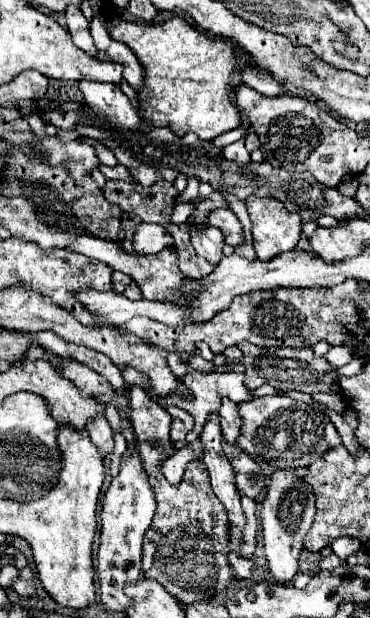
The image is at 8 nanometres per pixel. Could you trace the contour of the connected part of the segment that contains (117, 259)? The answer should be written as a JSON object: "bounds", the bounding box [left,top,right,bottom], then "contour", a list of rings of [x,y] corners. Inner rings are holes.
{"bounds":[68,233,188,303],"contour":[[[82,233],[82,237],[78,237],[78,241],[74,241],[74,245],[68,245],[68,249],[82,253],[94,261],[106,263],[114,271],[126,273],[128,277],[134,279],[134,283],[138,283],[144,299],[174,301],[174,303],[186,303],[188,301],[188,297],[182,295],[182,281],[186,281],[186,277],[178,269],[178,259],[176,259],[176,253],[172,247],[166,247],[156,255],[140,255],[140,253],[124,251],[120,241],[102,241],[100,237],[90,237],[90,233]]]}

